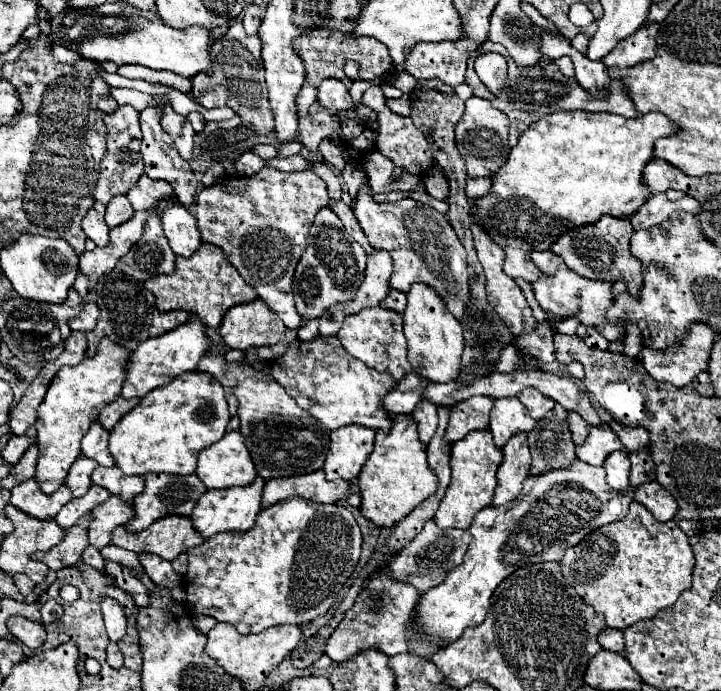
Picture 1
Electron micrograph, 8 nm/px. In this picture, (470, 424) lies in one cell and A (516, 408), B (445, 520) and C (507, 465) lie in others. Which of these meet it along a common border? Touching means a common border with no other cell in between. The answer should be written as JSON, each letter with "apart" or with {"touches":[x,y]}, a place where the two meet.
{"A":{"touches":[489,415]},"B":{"touches":[467,435]},"C":"apart"}

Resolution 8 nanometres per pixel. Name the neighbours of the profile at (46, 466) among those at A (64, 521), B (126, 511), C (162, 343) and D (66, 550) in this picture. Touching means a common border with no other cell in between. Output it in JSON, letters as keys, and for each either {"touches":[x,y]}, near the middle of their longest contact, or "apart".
{"A":"apart","B":"apart","C":{"touches":[125,374]},"D":"apart"}

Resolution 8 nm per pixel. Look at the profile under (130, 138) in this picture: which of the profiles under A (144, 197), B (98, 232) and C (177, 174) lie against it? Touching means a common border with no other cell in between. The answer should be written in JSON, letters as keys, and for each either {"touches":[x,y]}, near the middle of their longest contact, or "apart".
{"A":{"touches":[134,184]},"B":{"touches":[101,203]},"C":{"touches":[140,143]}}

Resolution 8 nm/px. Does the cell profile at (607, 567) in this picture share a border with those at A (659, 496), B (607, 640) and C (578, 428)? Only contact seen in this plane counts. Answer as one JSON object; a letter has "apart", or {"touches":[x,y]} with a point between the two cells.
{"A":{"touches":[652,513]},"B":{"touches":[614,628]},"C":"apart"}

